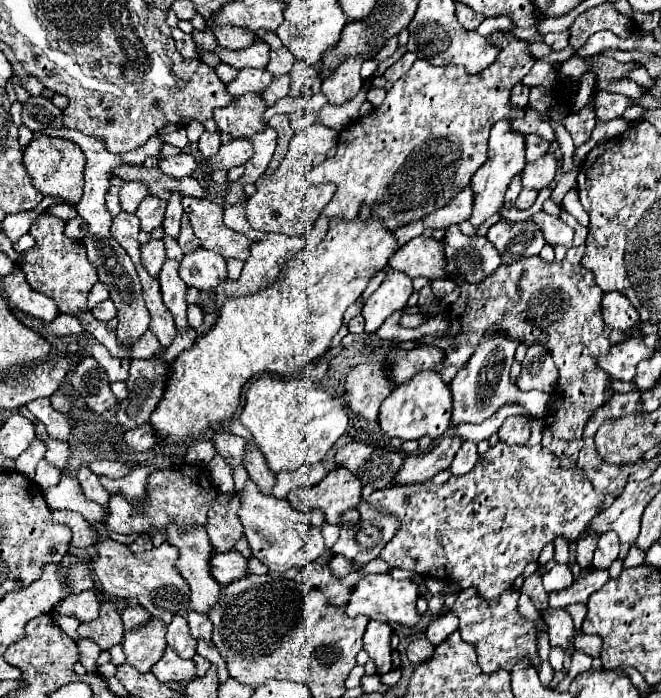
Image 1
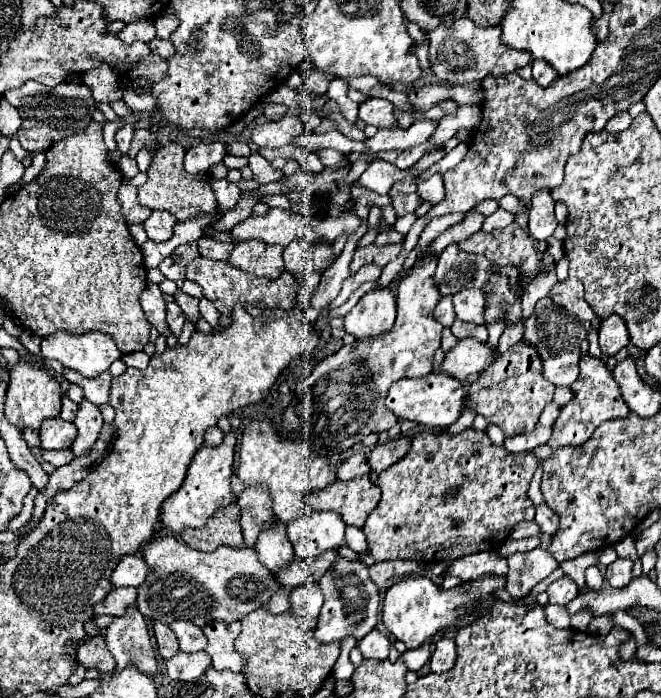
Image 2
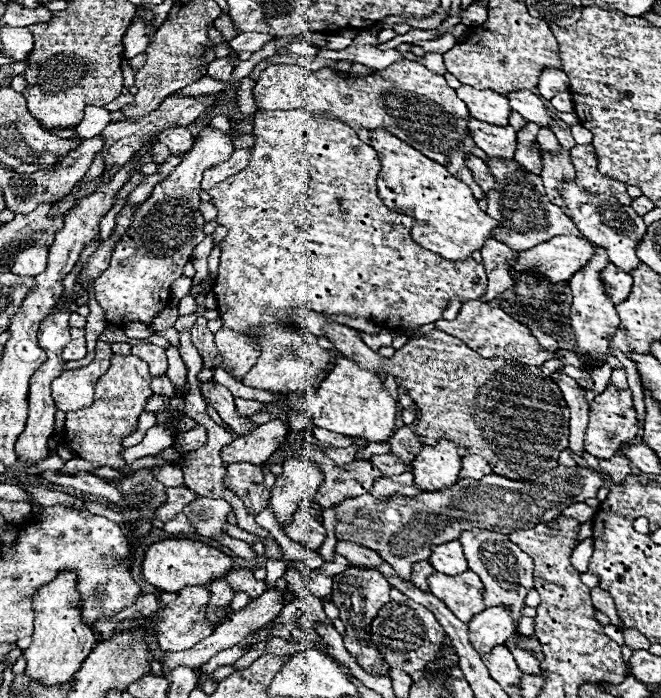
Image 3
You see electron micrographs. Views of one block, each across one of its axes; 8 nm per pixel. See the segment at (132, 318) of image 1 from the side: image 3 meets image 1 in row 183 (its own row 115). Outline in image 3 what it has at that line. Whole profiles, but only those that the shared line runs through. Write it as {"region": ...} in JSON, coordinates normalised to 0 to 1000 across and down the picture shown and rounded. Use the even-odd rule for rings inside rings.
{"region":[[[133,152],[127,172],[115,181],[115,201],[133,201],[148,195],[166,178],[166,160],[151,152]]]}

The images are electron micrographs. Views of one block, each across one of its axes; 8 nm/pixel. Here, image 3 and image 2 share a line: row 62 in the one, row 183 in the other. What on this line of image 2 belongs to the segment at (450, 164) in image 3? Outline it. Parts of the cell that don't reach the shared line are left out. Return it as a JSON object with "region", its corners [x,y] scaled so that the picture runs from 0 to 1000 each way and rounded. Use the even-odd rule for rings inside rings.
{"region":[[[635,246],[614,252],[611,258],[599,261],[587,275],[602,312],[626,304],[638,292],[638,284],[632,281],[632,252],[635,252]]]}

